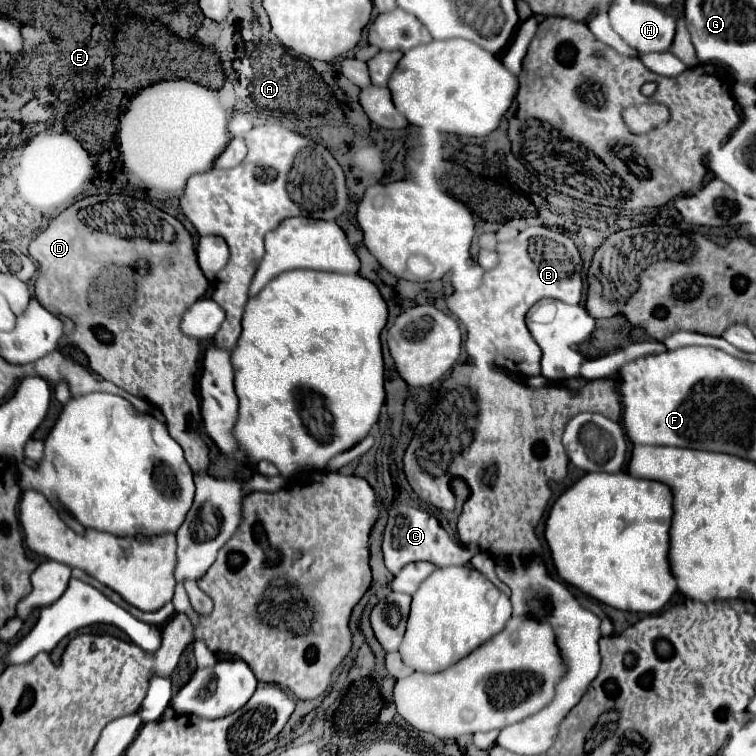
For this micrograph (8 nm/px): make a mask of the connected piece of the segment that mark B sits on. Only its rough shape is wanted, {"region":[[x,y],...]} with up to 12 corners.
{"region":[[545,226],[499,244],[499,264],[447,306],[471,358],[533,376],[525,314],[579,304],[583,260]]}

